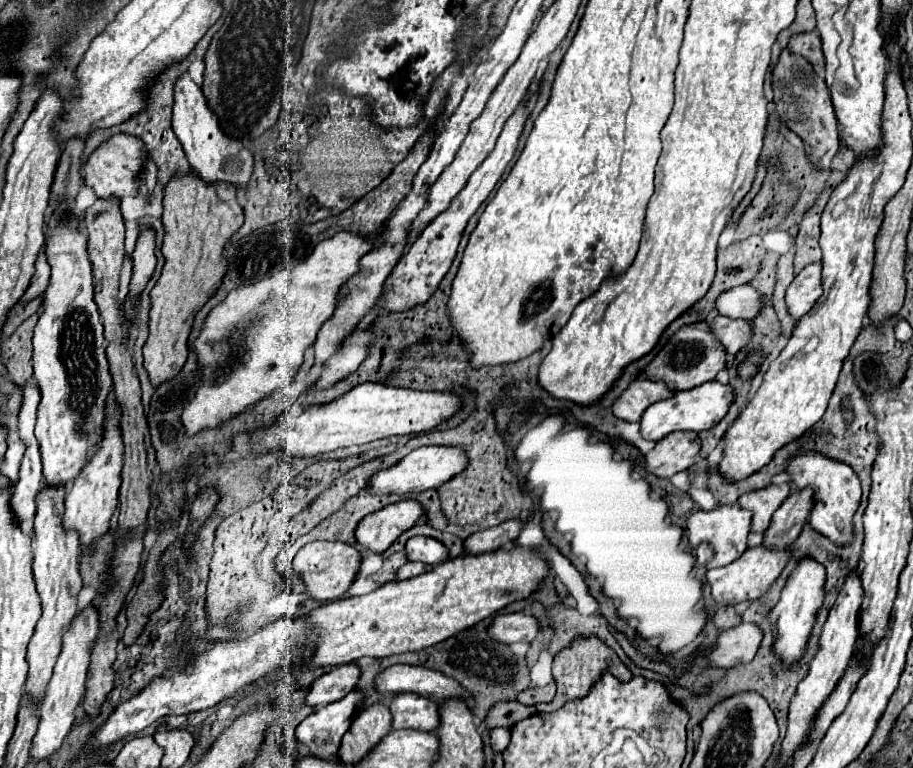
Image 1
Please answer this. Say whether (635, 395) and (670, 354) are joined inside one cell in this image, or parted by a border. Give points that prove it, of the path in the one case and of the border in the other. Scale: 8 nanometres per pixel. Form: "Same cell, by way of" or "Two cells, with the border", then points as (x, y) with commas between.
Two cells, with the border (643, 376), (652, 379), (653, 381), (664, 381), (667, 384), (667, 387), (671, 391), (675, 392)

